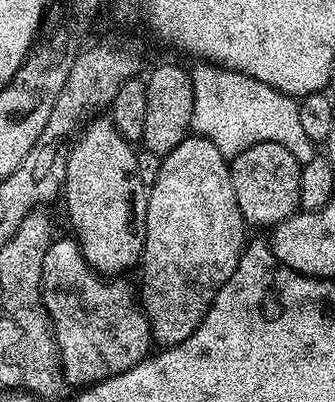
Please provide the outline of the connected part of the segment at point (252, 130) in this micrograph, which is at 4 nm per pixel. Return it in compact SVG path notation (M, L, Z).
M197 63L192 66L193 79L193 127L192 132L198 137L211 139L215 147L227 159L255 147L255 143L279 143L295 155L302 163L315 155L315 142L303 131L299 119L297 101L280 93L275 87L253 79L251 75L234 69L225 69L212 63Z

